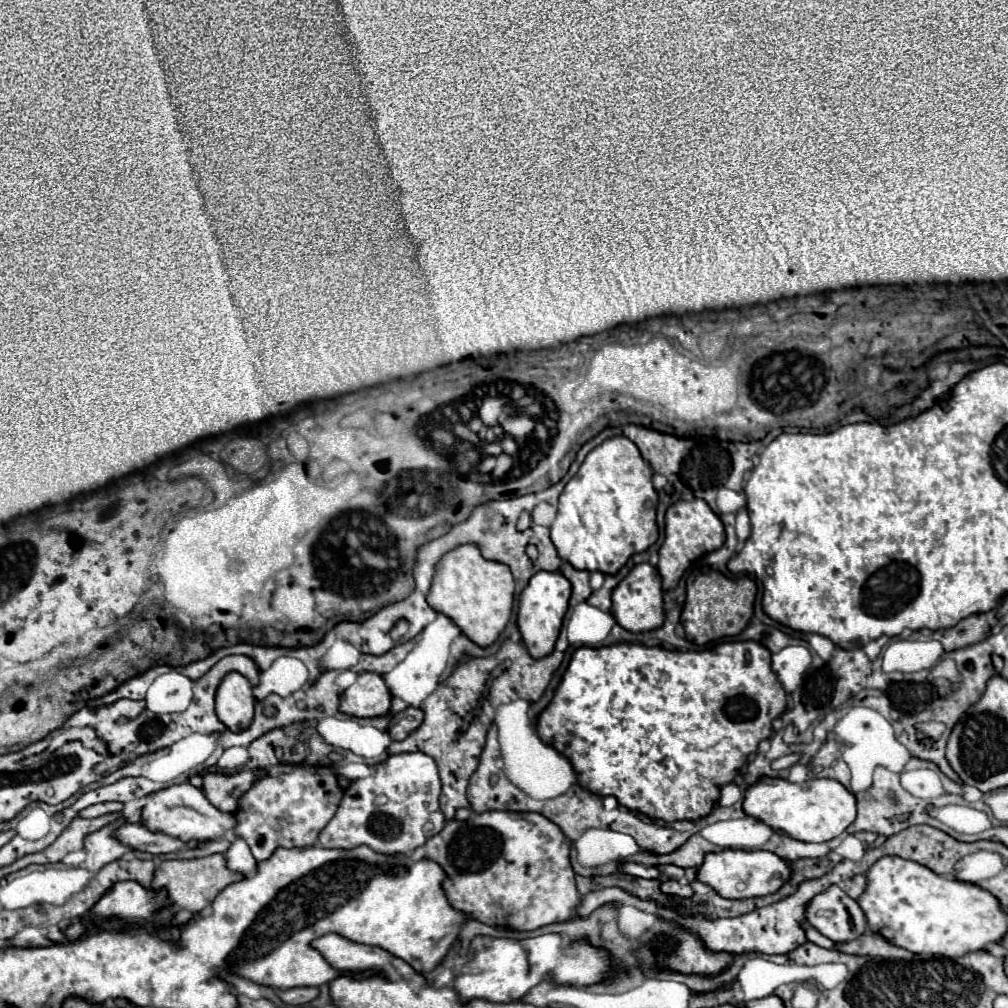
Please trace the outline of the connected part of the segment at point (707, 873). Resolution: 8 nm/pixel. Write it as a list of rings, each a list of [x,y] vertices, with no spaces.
[[[724,849],[718,853],[706,853],[702,865],[696,871],[696,881],[710,885],[720,897],[746,899],[770,895],[784,885],[790,877],[790,867],[768,851],[744,851],[744,849]]]

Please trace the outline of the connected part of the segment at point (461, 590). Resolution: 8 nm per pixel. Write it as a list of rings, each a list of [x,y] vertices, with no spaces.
[[[464,543],[440,557],[426,599],[434,611],[448,613],[474,643],[486,647],[498,639],[510,619],[514,579],[508,565],[484,559],[476,543]]]

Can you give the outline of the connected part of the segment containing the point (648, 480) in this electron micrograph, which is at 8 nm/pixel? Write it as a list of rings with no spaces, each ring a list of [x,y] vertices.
[[[610,437],[586,455],[578,473],[566,483],[564,491],[560,493],[558,513],[554,523],[550,525],[552,543],[556,545],[560,557],[564,557],[564,561],[568,561],[570,565],[576,565],[576,569],[616,573],[634,553],[648,549],[658,539],[656,505],[658,495],[652,487],[652,467],[642,459],[638,447],[628,437]]]

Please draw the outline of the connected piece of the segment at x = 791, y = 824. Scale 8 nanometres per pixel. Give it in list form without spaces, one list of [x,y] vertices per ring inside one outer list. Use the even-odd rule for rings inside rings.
[[[758,777],[756,783],[748,785],[742,801],[742,809],[748,817],[754,817],[762,821],[764,825],[772,827],[774,831],[780,831],[792,839],[806,841],[806,843],[822,843],[830,841],[832,837],[838,837],[854,819],[856,819],[856,799],[854,795],[838,781],[834,779],[808,779],[804,783],[788,783],[780,777]]]

